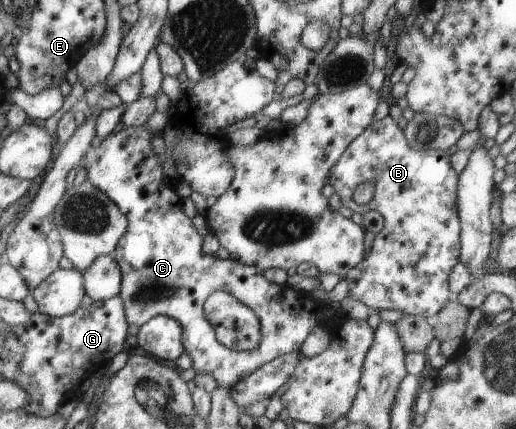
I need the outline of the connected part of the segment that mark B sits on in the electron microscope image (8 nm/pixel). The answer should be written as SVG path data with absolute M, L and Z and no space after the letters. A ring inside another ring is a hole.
M388 115L379 121L373 120L359 137L351 141L339 161L331 168L329 183L334 193L341 198L343 206L360 214L374 209L383 215L385 221L383 229L375 235L369 255L347 273L345 279L352 299L379 312L383 309L397 309L405 315L433 320L436 313L452 298L448 281L451 269L460 262L461 222L457 203L459 174L453 169L449 157L447 151L443 150L409 149L403 130ZM365 181L373 181L375 185L373 199L366 205L357 204L353 200L353 192Z

